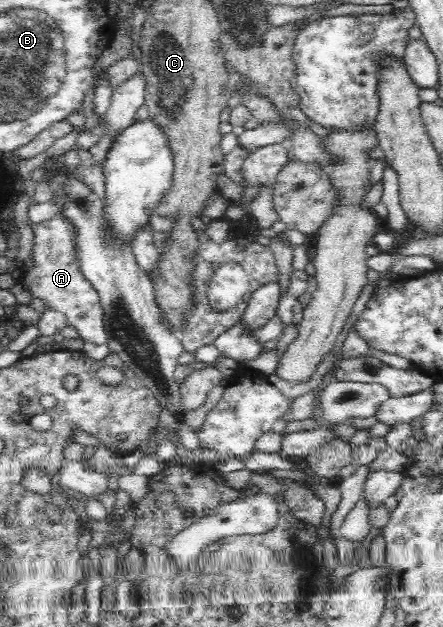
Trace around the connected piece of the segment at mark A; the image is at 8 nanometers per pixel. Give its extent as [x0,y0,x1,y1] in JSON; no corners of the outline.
[23,214,107,344]

